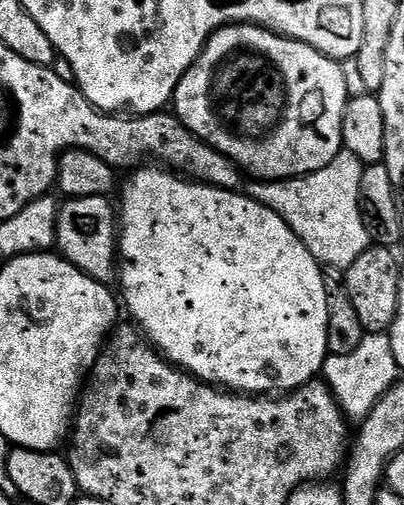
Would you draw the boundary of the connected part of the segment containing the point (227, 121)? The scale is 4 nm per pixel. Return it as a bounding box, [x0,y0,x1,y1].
[171,25,350,181]

